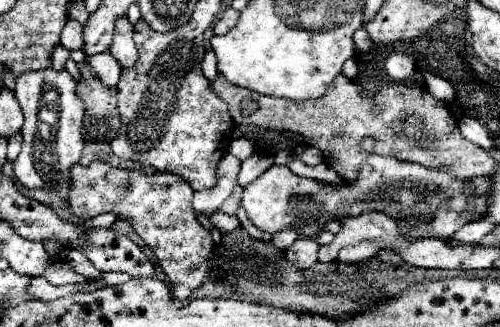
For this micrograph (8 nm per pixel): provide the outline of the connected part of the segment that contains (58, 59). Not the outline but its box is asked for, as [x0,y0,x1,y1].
[51,45,69,71]

